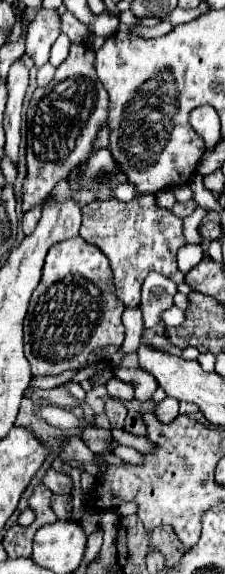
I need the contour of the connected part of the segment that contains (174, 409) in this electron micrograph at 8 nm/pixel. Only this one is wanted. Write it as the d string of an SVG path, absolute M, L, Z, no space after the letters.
M166 397L164 401L160 401L160 403L158 403L158 409L156 409L156 415L158 415L160 421L170 423L170 421L178 415L178 399Z

